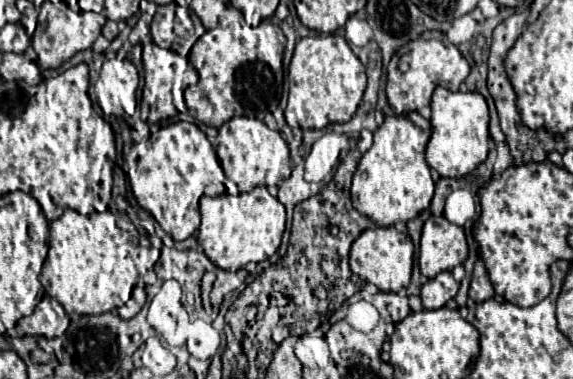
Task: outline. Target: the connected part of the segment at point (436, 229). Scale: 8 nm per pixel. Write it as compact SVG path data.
M429 216L421 232L419 268L425 278L433 278L443 270L463 264L469 254L463 228L449 224L443 216Z

